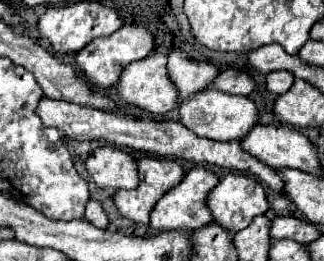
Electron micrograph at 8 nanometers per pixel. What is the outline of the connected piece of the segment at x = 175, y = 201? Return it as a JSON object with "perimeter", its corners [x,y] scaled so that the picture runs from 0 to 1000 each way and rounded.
{"perimeter":[[[605,636],[593,651],[580,651],[562,682],[556,705],[543,705],[537,720],[525,720],[475,789],[475,805],[463,812],[463,874],[475,874],[481,889],[506,889],[506,881],[599,881],[611,866],[636,866],[654,851],[648,805],[636,797],[636,751],[648,736],[648,720],[660,720],[660,705],[673,705],[673,674],[623,636]]]}

